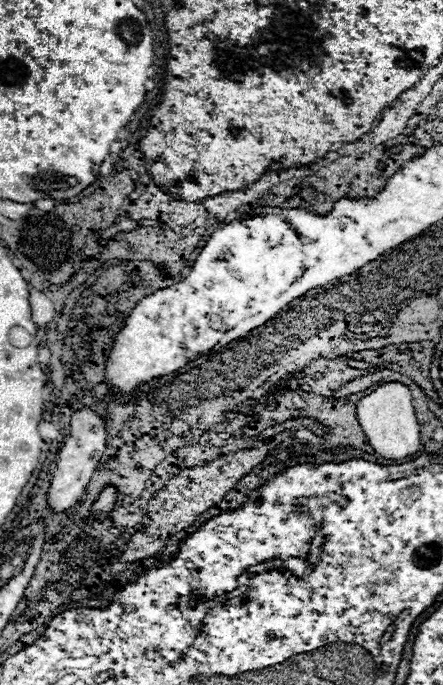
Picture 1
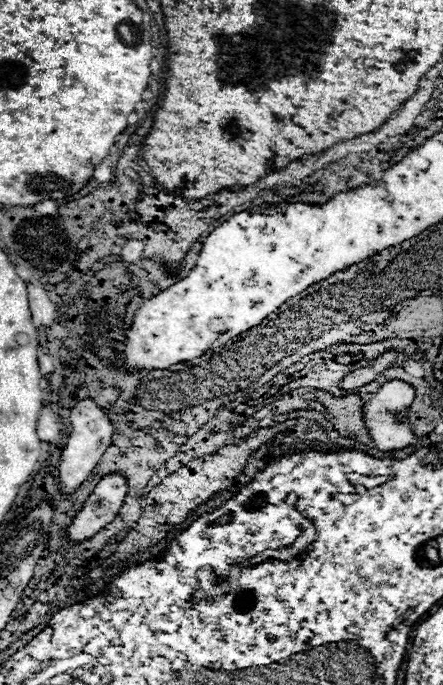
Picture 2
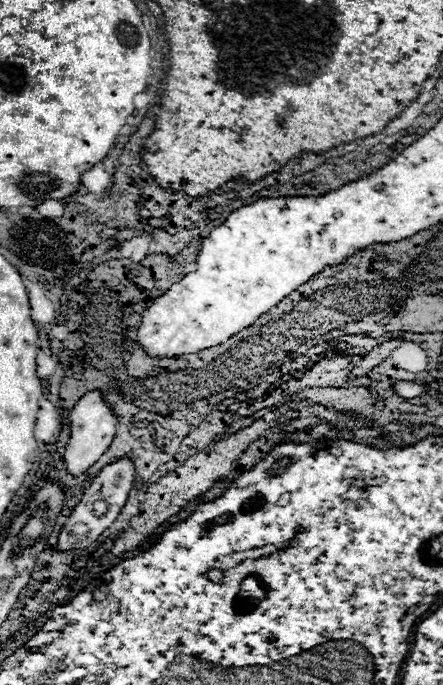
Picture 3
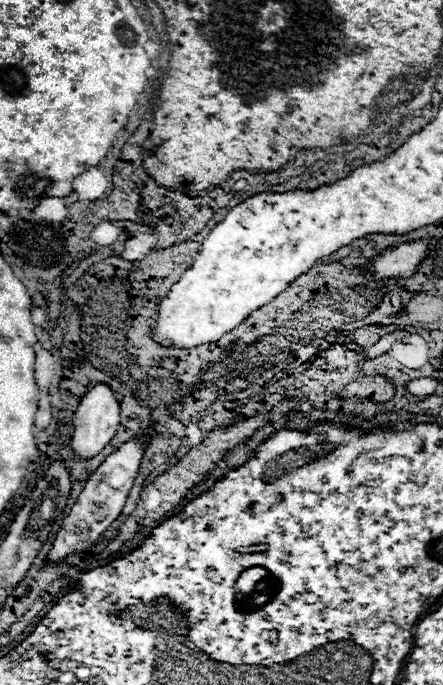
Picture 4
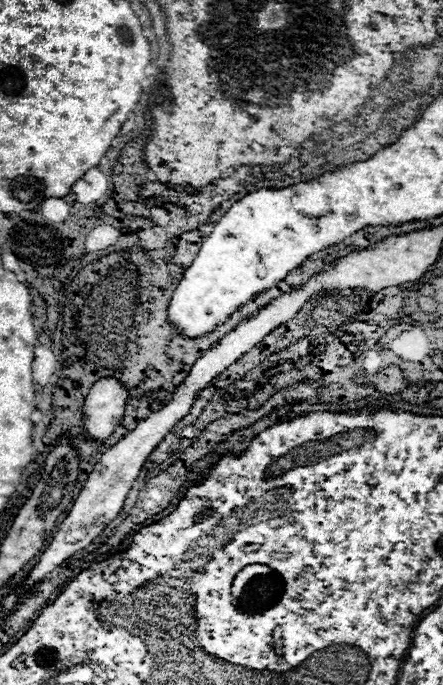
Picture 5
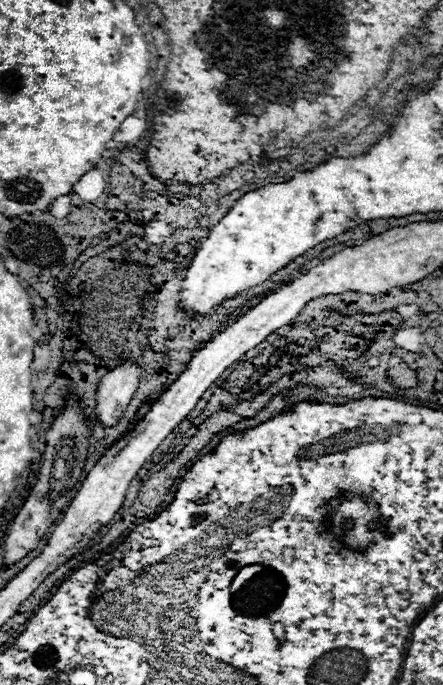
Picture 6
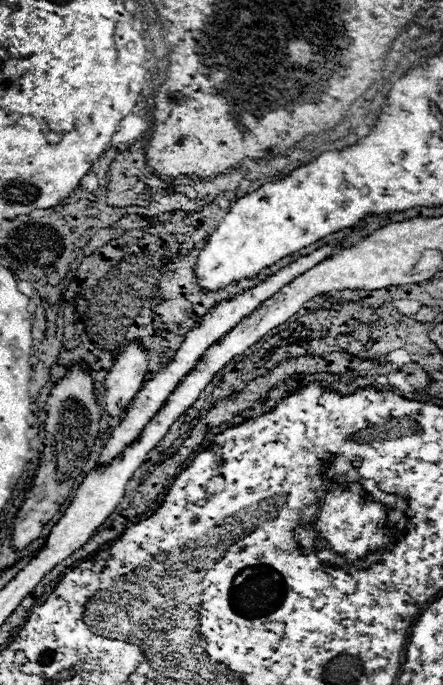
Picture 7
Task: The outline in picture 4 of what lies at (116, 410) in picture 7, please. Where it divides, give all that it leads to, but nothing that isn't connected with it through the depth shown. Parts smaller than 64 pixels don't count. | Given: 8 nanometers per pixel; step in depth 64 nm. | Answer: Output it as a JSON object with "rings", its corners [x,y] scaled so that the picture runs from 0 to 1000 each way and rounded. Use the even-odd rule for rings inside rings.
{"rings":[[[217,561],[208,569],[199,569],[167,599],[167,634],[158,654],[176,672],[212,669],[235,651],[257,639],[262,625],[271,619],[271,593],[253,575],[253,569],[239,561]]]}

